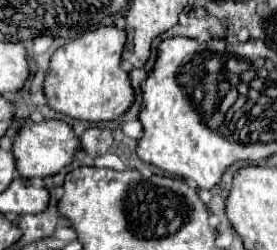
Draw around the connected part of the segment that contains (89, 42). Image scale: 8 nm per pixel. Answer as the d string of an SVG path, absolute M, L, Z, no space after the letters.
M100 27L54 51L44 75L44 95L50 109L84 121L112 121L126 113L134 101L130 77L120 69L126 33L116 27Z

